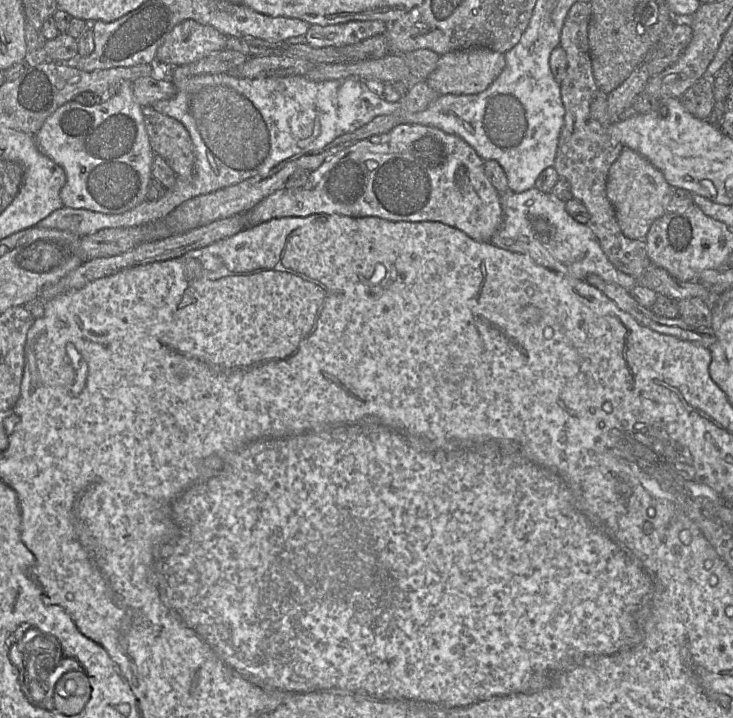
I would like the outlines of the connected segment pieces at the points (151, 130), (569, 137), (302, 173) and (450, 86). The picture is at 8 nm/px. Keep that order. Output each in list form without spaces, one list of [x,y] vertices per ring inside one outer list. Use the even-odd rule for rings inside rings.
[[[150,106],[142,107],[142,113],[154,153],[161,156],[177,176],[190,177],[194,171],[195,152],[187,129]]]
[[[576,2],[569,9],[561,30],[559,46],[567,55],[566,73],[559,83],[565,115],[553,166],[558,176],[569,182],[573,198],[581,201],[587,208],[589,212],[587,225],[596,235],[610,262],[618,270],[638,279],[651,263],[647,255],[645,238],[630,239],[623,234],[615,209],[606,193],[609,168],[624,147],[610,137],[606,124],[595,120],[590,112],[591,99],[598,90],[593,76],[588,43],[590,18],[590,2]]]
[[[401,123],[388,133],[360,140],[326,160],[315,170],[299,170],[285,185],[246,214],[246,228],[274,218],[315,213],[378,217],[391,221],[440,221],[480,242],[489,242],[503,221],[500,193],[484,171],[484,160],[462,138],[420,124]]]
[[[475,47],[466,50],[456,50],[440,55],[435,70],[426,78],[426,83],[439,95],[443,94],[478,94],[487,89],[500,75],[505,67],[503,53]]]

